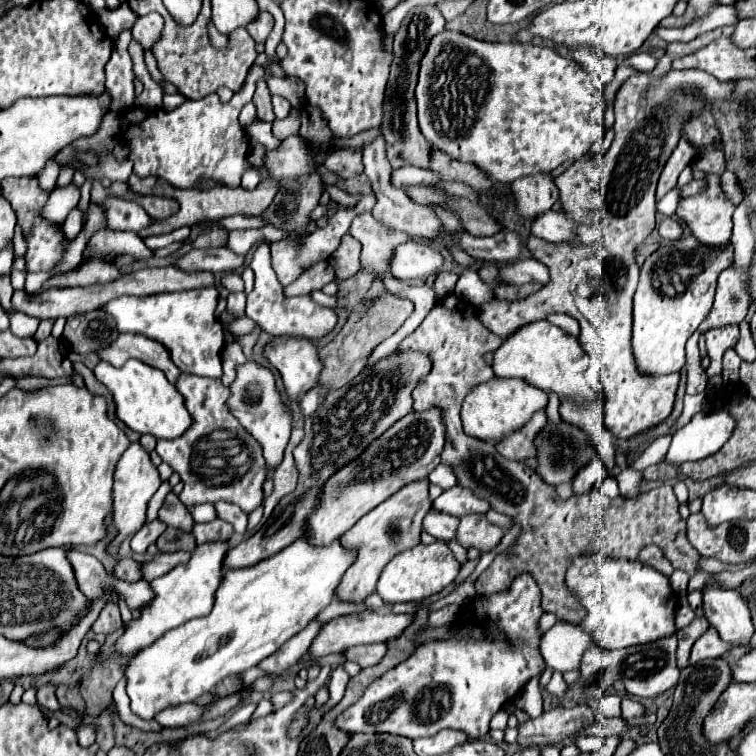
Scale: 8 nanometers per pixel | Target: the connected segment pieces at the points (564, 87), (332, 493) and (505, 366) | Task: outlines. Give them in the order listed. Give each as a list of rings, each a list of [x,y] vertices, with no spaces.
[[[443,31],[433,37],[421,61],[415,97],[425,139],[451,159],[477,165],[493,183],[509,185],[519,177],[577,161],[605,135],[603,89],[597,89],[573,59],[529,43],[487,43],[457,31]]]
[[[427,409],[427,411],[413,411],[407,417],[399,419],[379,441],[373,441],[373,445],[363,453],[363,457],[355,459],[353,463],[345,465],[327,481],[321,497],[319,509],[309,519],[309,535],[313,543],[327,545],[335,539],[339,539],[343,533],[347,533],[365,513],[369,513],[373,507],[389,499],[393,493],[397,493],[403,485],[425,479],[439,463],[441,463],[441,451],[445,445],[445,425],[441,417],[441,409]]]
[[[537,321],[535,325],[527,325],[527,329],[519,329],[519,333],[515,333],[515,337],[507,337],[507,341],[503,341],[493,355],[495,377],[519,377],[531,387],[559,395],[559,399],[571,399],[575,407],[587,405],[591,401],[603,401],[603,397],[587,383],[587,369],[589,357],[587,353],[579,351],[579,341],[565,335],[549,321]]]

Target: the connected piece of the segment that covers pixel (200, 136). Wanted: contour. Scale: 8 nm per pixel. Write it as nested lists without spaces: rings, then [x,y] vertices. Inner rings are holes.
[[[253,65],[243,87],[231,97],[229,103],[221,103],[219,95],[211,93],[199,101],[185,101],[171,111],[157,109],[153,113],[145,113],[139,107],[126,110],[119,119],[120,138],[129,147],[129,159],[133,161],[137,175],[159,177],[179,189],[193,189],[199,179],[215,179],[223,181],[227,187],[239,187],[241,175],[249,167],[249,139],[237,117],[241,107],[251,101],[255,83],[263,75],[263,67]]]

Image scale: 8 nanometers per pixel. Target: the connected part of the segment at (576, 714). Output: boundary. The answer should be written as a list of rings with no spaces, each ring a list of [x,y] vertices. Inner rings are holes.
[[[579,705],[575,709],[555,707],[551,711],[541,713],[537,719],[519,723],[517,743],[521,747],[555,745],[591,723],[595,723],[595,717],[593,717],[593,709],[587,705]]]

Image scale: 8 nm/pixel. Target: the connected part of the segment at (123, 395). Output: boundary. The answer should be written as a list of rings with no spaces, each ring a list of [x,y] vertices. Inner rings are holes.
[[[127,361],[127,365],[115,369],[107,363],[97,363],[93,369],[95,377],[111,391],[115,405],[117,405],[117,417],[131,427],[133,431],[145,435],[153,435],[155,439],[177,439],[191,427],[191,415],[185,407],[183,395],[159,373],[159,369],[151,369],[149,365],[143,365],[141,361]]]

